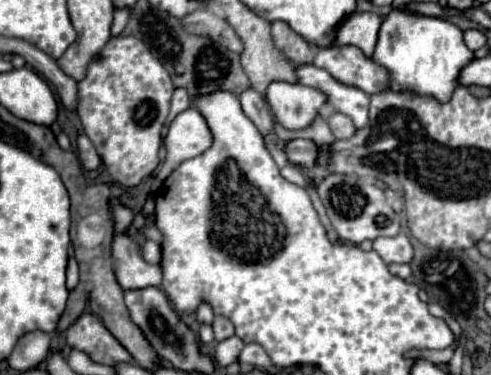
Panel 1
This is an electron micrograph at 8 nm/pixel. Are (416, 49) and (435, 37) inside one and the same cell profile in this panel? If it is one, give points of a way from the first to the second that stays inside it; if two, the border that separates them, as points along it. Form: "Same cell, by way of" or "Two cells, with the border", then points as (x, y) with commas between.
Same cell, by way of (425, 41)

